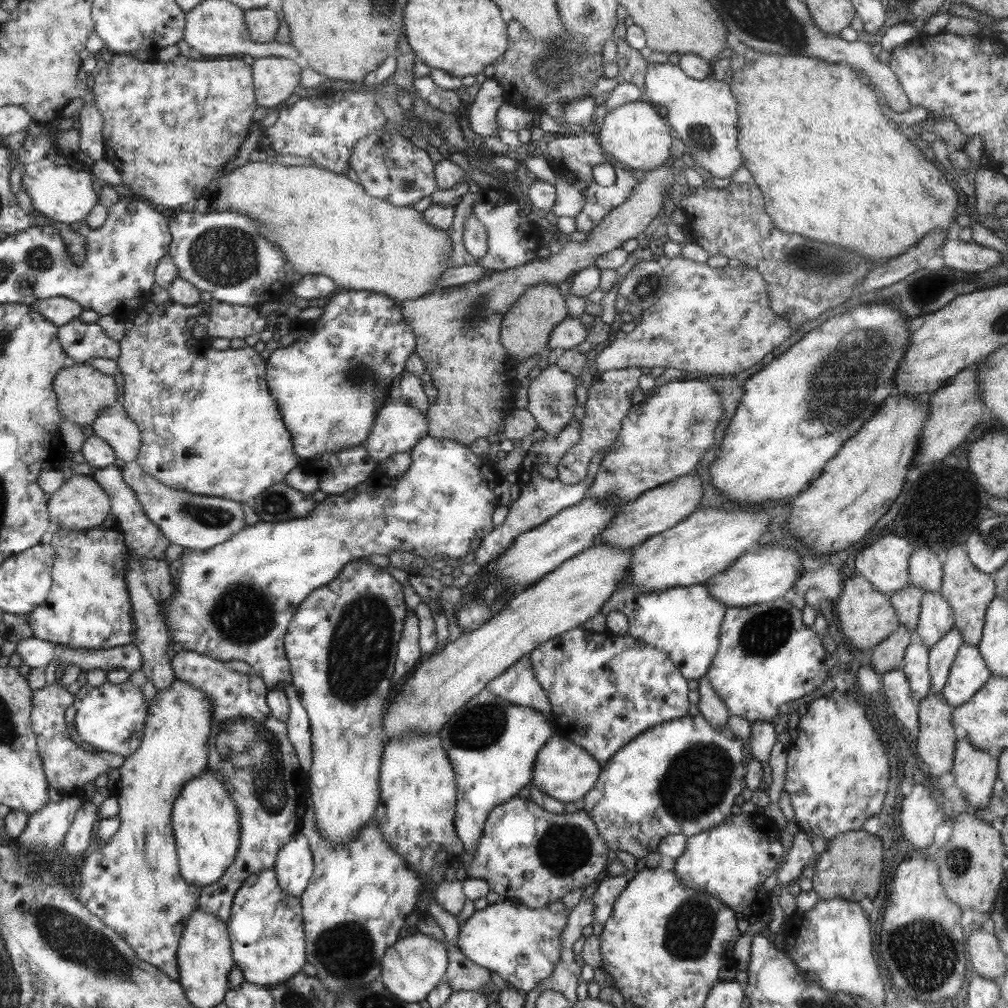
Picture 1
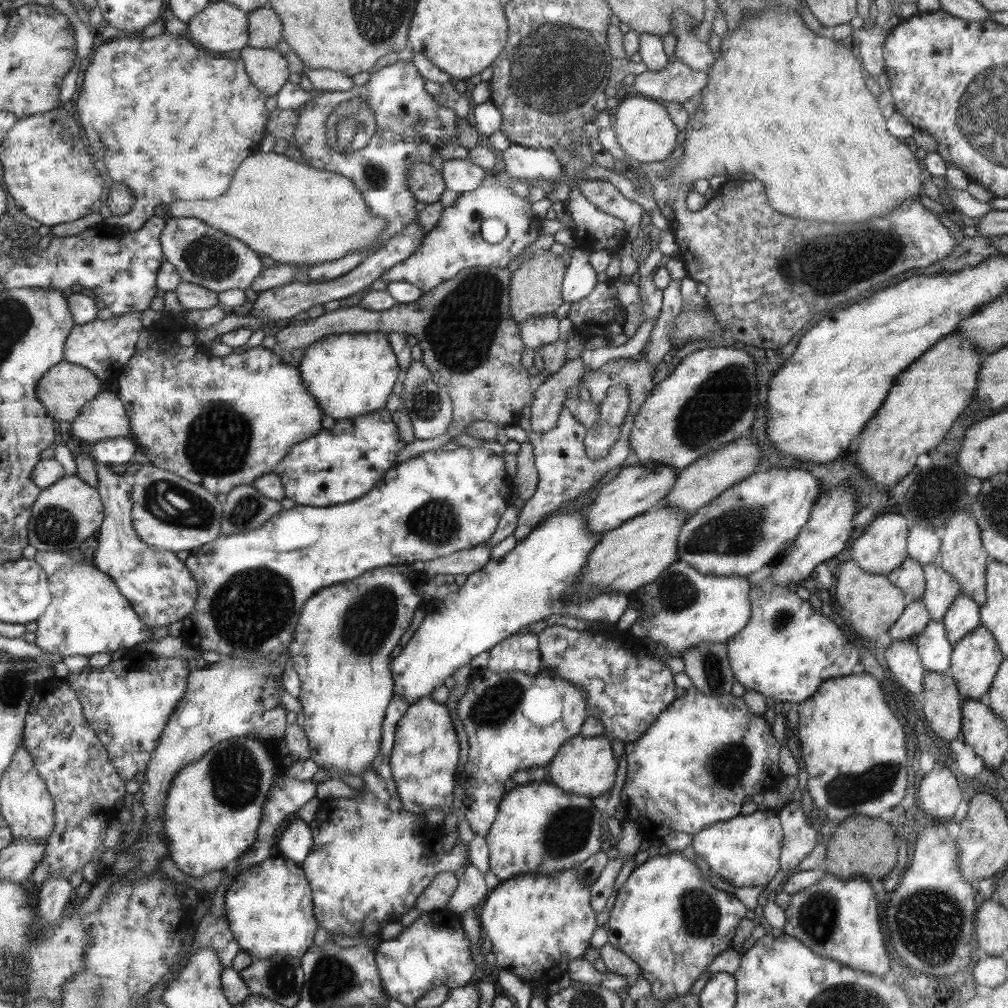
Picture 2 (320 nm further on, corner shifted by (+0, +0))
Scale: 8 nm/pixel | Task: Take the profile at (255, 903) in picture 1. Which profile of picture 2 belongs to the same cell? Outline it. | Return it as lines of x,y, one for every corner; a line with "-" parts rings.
274,854
234,876
224,895
225,919
240,950
255,960
283,954
301,958
315,932
309,881
301,865

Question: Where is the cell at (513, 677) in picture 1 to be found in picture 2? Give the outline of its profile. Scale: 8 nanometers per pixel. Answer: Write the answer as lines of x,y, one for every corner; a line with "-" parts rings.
521,631
494,644
487,652
486,667
491,672
519,671
535,676
542,667
538,635

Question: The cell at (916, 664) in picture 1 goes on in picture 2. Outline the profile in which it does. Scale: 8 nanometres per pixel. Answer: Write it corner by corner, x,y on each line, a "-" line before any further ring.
929,621
915,637
918,652
927,671
947,672
952,646
947,640
942,621

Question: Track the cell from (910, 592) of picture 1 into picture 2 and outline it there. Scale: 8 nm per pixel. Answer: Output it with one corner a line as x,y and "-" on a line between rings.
911,557
903,559
903,562
893,571
886,574
891,582
897,585
911,600
921,600
924,593
924,574
922,566

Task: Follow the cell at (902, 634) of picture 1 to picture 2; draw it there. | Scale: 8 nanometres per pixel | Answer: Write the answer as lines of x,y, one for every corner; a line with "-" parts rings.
921,600
912,601
905,606
899,618
888,628
890,642
893,639
915,639
923,632
930,621
929,611

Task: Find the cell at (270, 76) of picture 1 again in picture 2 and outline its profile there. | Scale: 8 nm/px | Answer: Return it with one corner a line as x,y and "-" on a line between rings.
247,47
240,50
240,59
246,65
246,72
256,88
268,96
276,92
287,82
286,57
278,50
255,50

